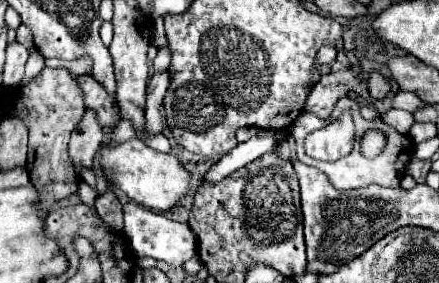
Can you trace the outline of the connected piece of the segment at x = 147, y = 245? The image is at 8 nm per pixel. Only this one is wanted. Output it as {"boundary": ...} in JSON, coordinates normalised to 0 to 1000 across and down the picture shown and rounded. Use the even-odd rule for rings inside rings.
{"boundary":[[[301,710],[287,717],[280,739],[282,806],[287,845],[296,852],[296,873],[319,908],[351,908],[360,922],[383,929],[387,943],[419,936],[433,908],[446,901],[446,837],[428,809],[424,788],[396,781],[369,753],[351,753],[333,739],[328,724],[314,724]]]}

